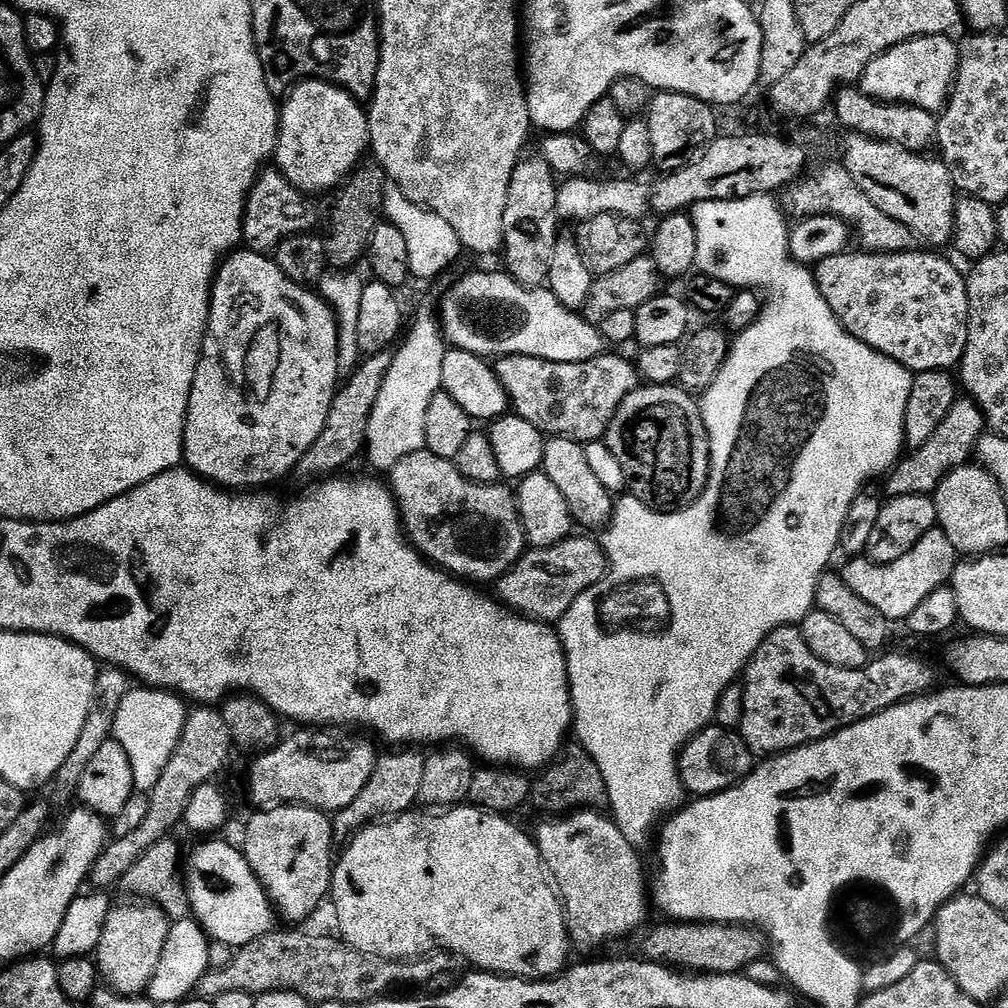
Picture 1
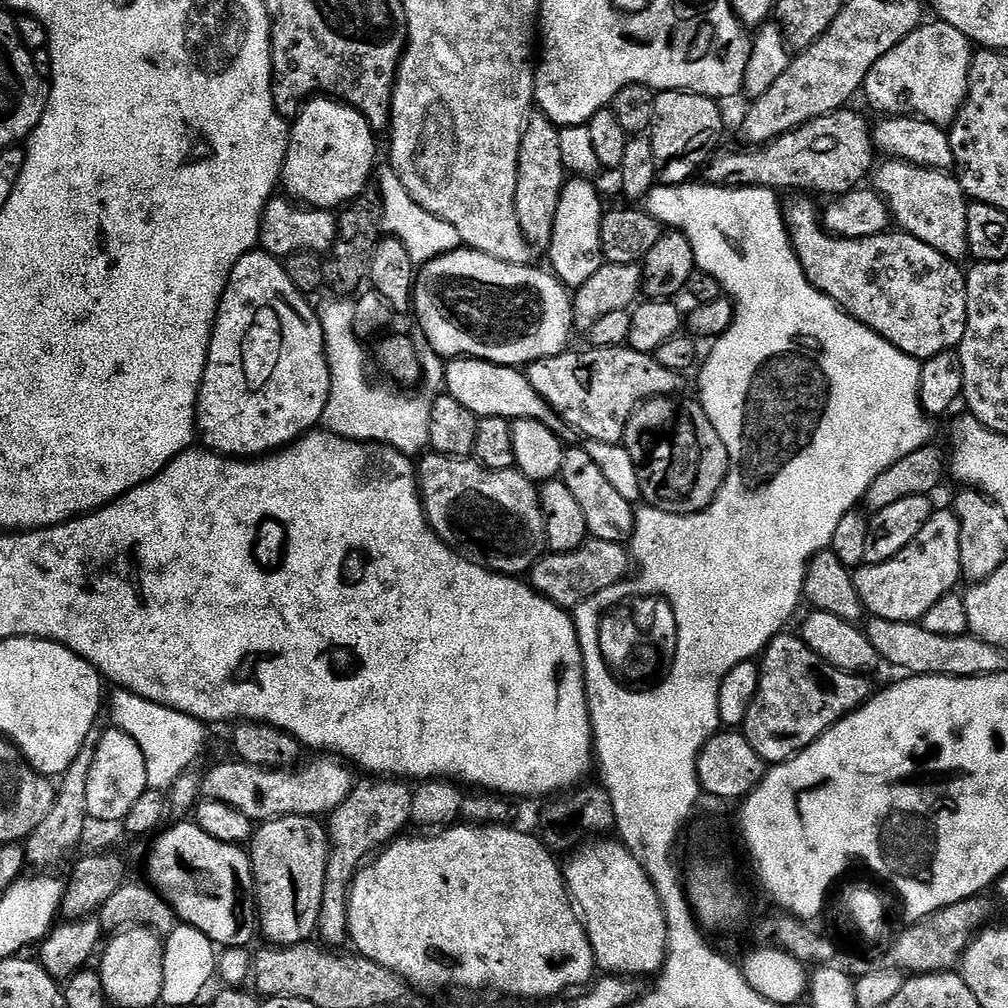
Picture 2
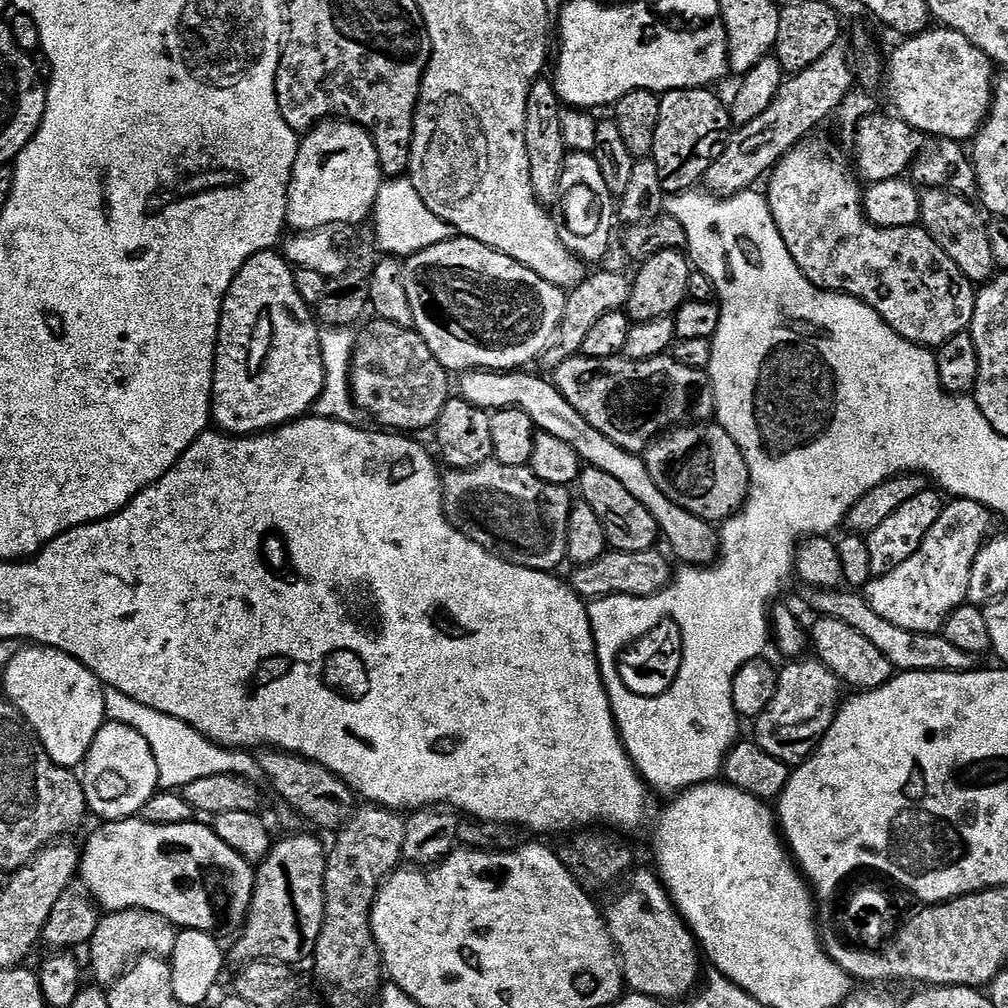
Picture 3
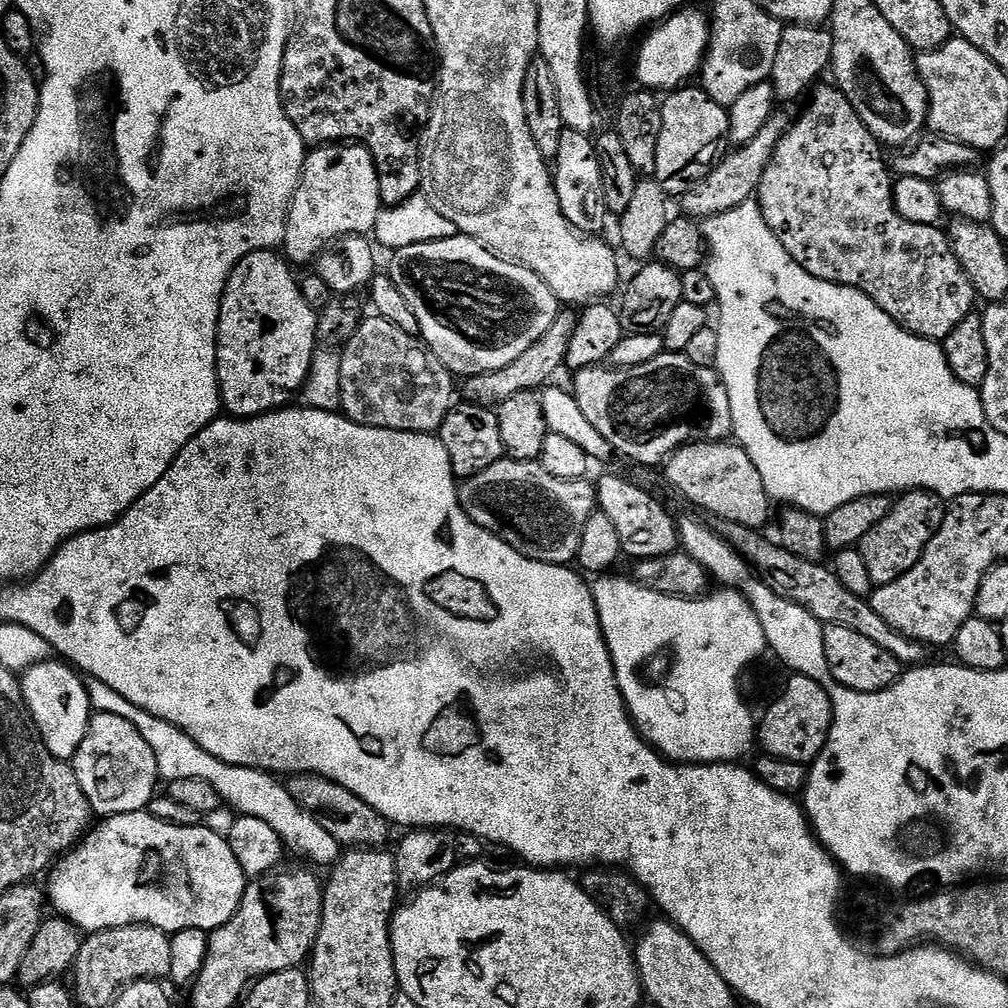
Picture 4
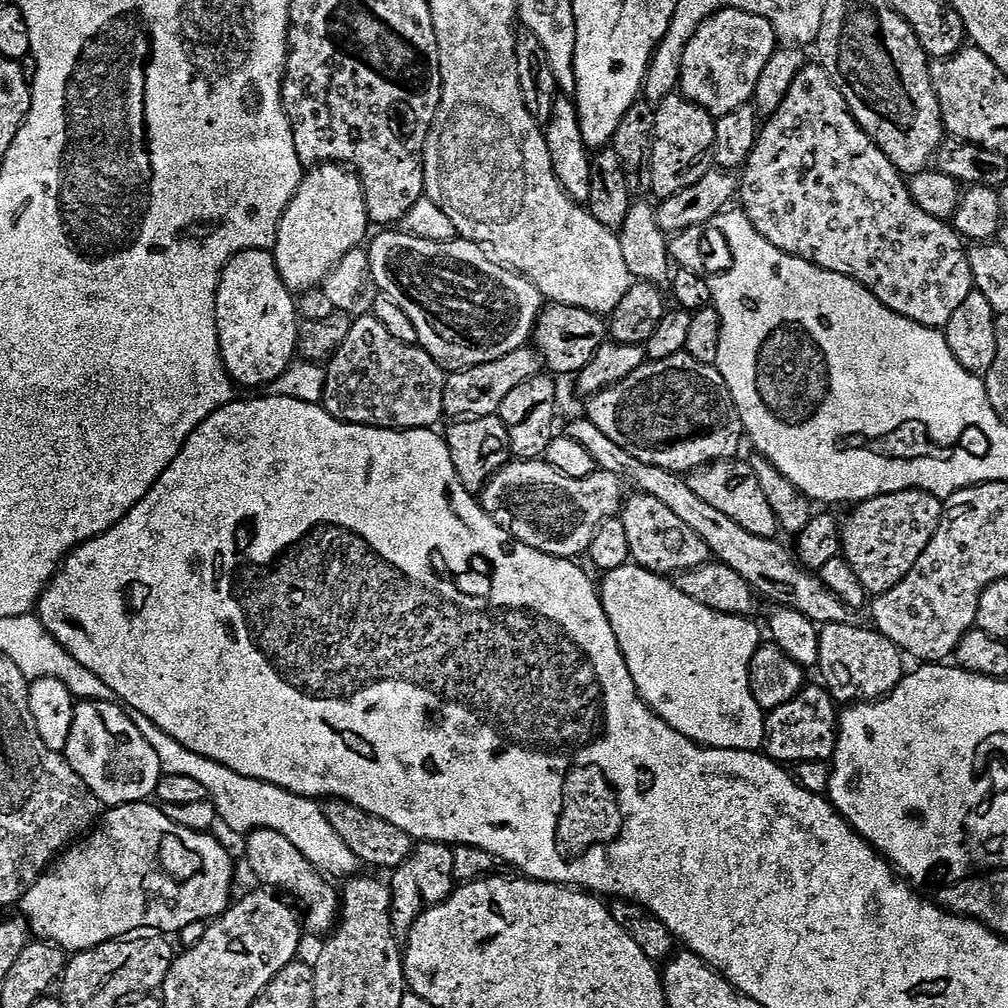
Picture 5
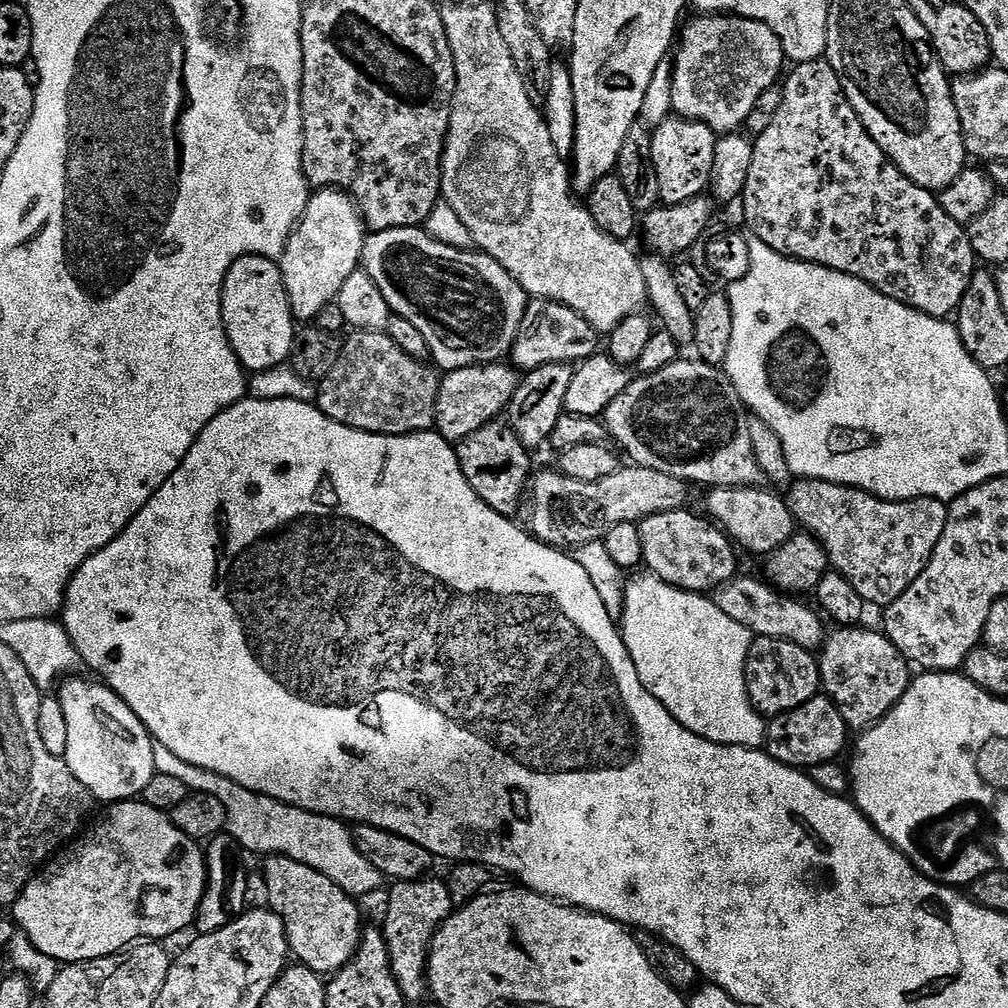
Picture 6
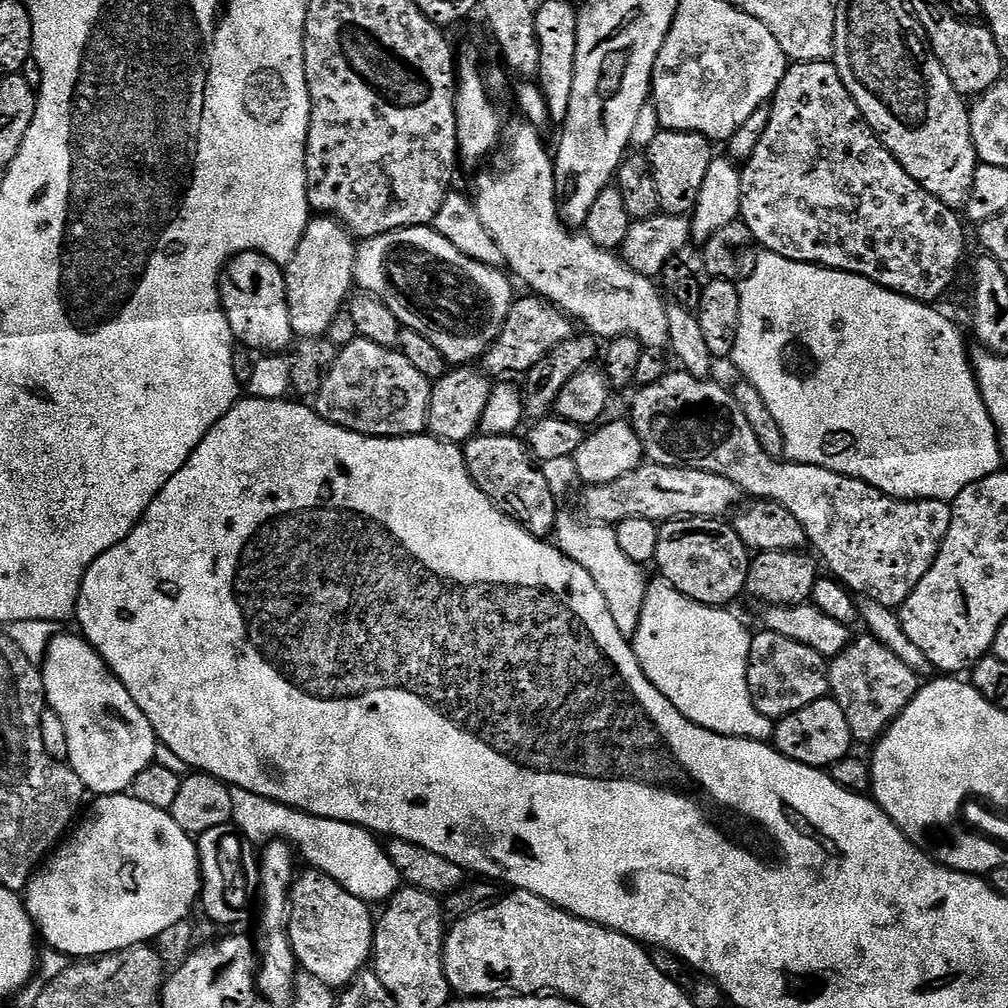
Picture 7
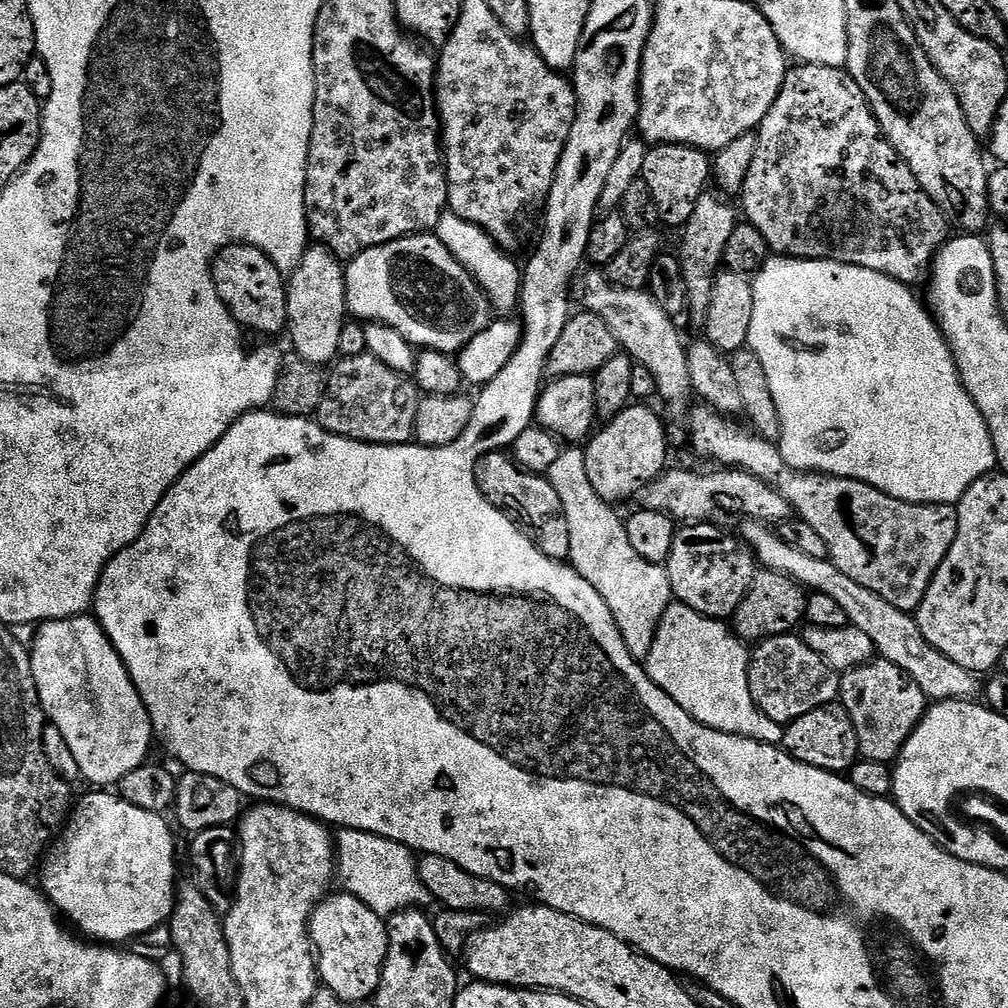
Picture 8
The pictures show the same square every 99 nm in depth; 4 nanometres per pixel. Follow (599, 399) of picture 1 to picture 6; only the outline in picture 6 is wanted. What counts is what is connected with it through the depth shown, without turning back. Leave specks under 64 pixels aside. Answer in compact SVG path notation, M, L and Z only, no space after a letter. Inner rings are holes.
M681 358L654 374L637 375L635 378L629 379L626 390L622 390L622 394L618 394L618 398L614 398L614 402L610 402L610 406L604 411L602 420L608 429L609 437L613 441L616 439L624 447L624 452L632 459L629 461L633 465L649 468L650 470L658 470L662 474L670 474L674 478L685 481L692 486L695 486L695 484L708 484L707 487L709 489L714 489L721 488L722 486L751 488L759 485L762 480L762 473L758 462L754 458L754 446L750 446L750 426L748 425L750 413L748 409L745 408L742 398L734 390L727 372L721 370L715 364L706 364L699 358L691 359Z

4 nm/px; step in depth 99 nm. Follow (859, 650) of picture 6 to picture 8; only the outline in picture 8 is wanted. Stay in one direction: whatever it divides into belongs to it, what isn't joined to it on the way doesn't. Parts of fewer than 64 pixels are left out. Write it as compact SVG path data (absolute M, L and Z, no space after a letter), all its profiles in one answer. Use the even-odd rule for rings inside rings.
M873 658L843 673L840 676L838 702L850 714L850 722L854 722L860 756L886 765L891 765L899 756L910 734L930 707L928 697L922 694L922 686L918 686L910 674L883 658Z

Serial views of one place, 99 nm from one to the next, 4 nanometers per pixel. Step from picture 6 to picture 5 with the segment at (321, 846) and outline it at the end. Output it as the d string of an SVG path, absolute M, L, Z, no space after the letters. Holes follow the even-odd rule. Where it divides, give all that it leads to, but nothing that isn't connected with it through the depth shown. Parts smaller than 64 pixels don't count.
M131 713L134 726L138 726L138 734L154 746L154 754L158 754L158 762L161 769L167 775L182 774L182 778L194 778L206 786L208 799L216 808L216 815L221 825L225 824L232 832L247 834L256 832L260 828L266 830L278 830L286 842L290 842L306 858L306 862L313 864L319 872L323 872L329 878L344 876L352 878L361 871L362 865L358 854L342 842L342 837L326 822L326 814L323 807L315 800L308 800L298 794L290 794L270 782L258 782L254 778L246 778L242 774L234 774L230 766L222 766L210 758L202 758L202 754L194 754L194 750L186 750L182 742L170 738L146 714Z

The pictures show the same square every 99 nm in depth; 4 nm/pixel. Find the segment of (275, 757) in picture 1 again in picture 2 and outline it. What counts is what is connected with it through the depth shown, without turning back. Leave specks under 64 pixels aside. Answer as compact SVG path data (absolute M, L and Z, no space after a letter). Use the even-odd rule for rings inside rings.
M316 754L313 757L308 765L305 763L299 770L259 768L229 758L225 764L216 764L207 775L203 775L202 792L207 799L230 806L246 814L246 818L253 822L277 820L287 816L324 818L338 806L342 806L342 802L346 802L352 792L353 769L343 759L331 754Z

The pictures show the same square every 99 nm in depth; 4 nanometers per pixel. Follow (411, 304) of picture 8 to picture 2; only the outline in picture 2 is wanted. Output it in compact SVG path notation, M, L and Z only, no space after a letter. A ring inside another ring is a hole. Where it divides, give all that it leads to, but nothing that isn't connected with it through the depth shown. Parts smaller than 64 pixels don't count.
M461 246L454 252L435 257L432 261L423 265L416 274L416 288L412 292L412 308L416 312L416 320L428 339L427 347L441 358L472 357L474 359L488 360L490 363L511 366L527 366L536 360L545 360L551 356L558 356L562 352L569 351L568 344L574 337L574 325L572 323L572 296L569 289L565 288L551 271L540 268L532 268L531 263L511 264L502 262L498 258L490 258L490 254L476 252L467 246Z

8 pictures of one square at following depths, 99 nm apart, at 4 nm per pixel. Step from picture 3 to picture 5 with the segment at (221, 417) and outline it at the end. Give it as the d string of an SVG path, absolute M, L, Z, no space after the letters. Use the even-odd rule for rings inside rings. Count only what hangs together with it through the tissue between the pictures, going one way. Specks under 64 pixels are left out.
M255 248L254 250L239 252L238 255L229 258L228 264L220 275L220 285L216 291L216 325L218 326L218 338L220 339L220 357L224 359L224 368L227 369L229 376L239 387L240 384L244 388L260 388L263 384L272 384L291 366L292 359L297 359L301 325L301 321L298 319L298 300L286 286L282 274L278 274L276 257L271 251Z

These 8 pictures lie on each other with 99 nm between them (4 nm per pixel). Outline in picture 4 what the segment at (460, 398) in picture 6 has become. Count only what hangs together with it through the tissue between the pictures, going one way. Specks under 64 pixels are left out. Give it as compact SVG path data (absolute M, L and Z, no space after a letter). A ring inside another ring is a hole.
M561 310L556 314L556 320L550 330L526 354L521 354L510 366L502 366L502 370L483 372L477 376L467 377L462 384L462 396L467 403L498 406L506 402L506 398L514 398L519 392L536 392L543 389L549 382L555 381L556 371L565 367L568 359L569 340L576 328L577 313L572 310Z

